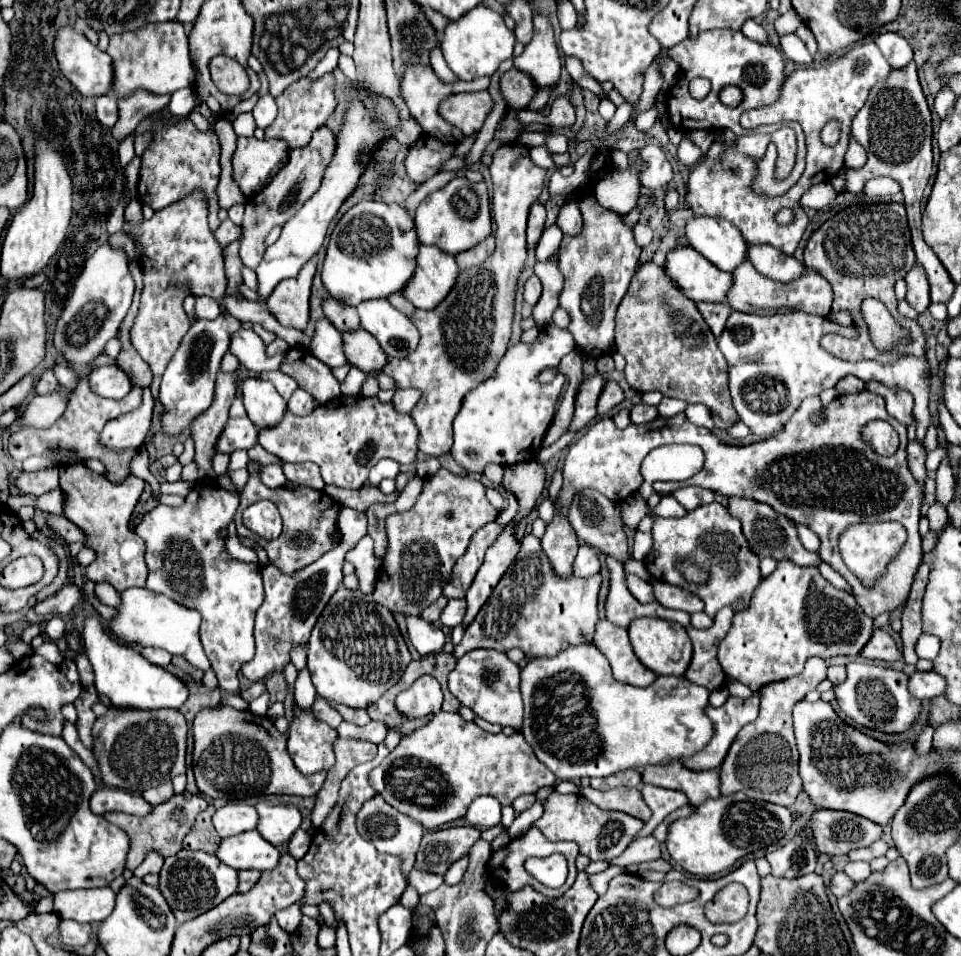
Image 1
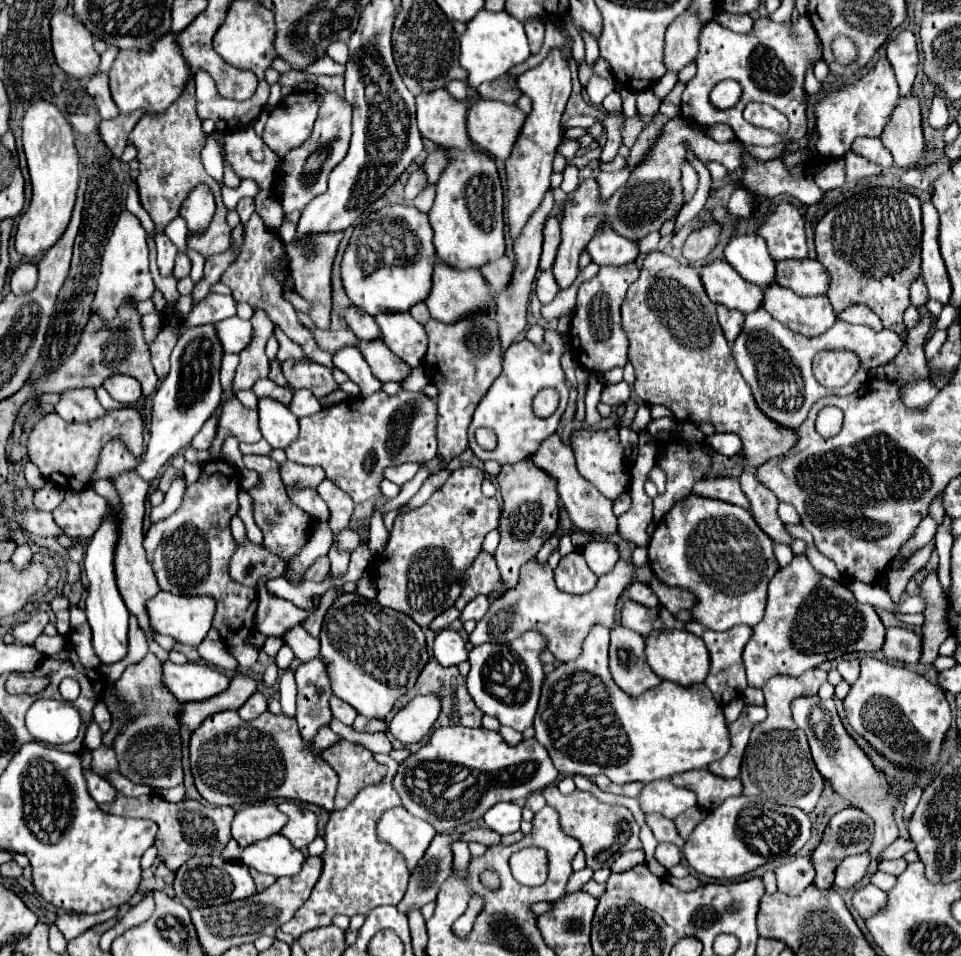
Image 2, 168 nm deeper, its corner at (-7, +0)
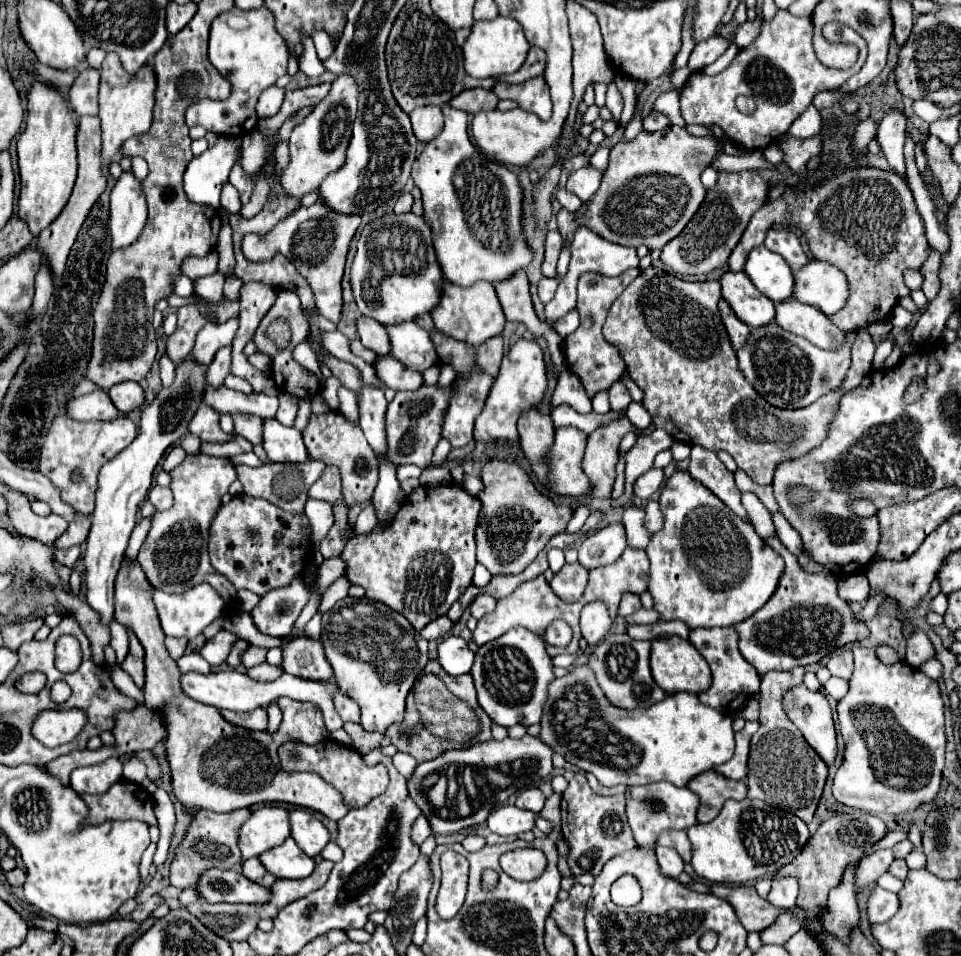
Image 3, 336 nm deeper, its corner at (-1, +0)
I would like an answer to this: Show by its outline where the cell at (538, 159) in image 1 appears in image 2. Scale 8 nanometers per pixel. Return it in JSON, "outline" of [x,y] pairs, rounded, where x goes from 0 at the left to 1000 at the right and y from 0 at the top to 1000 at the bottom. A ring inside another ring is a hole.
{"outline":[[[594,145],[594,147],[586,147],[580,158],[582,158],[588,166],[596,166],[596,164],[600,162],[600,156],[602,156],[602,150],[600,150],[598,145]]]}

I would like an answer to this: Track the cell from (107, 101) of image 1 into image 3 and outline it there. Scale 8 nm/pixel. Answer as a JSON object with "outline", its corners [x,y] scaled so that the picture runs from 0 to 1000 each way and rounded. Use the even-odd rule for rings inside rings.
{"outline":[[[84,68],[82,78],[78,81],[78,85],[72,93],[72,106],[82,122],[101,120],[101,116],[103,116],[101,95],[103,95],[103,74],[93,68]]]}

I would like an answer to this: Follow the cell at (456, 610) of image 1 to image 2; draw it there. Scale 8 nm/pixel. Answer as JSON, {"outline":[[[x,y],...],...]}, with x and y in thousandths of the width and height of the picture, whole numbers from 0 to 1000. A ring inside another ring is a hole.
{"outline":[[[498,622],[498,624],[494,624],[490,631],[486,631],[486,635],[480,639],[480,650],[484,652],[484,650],[488,650],[488,647],[494,647],[494,650],[498,650],[498,647],[503,647],[503,643],[505,643],[505,639],[509,637],[509,624],[505,624],[505,622]]]}

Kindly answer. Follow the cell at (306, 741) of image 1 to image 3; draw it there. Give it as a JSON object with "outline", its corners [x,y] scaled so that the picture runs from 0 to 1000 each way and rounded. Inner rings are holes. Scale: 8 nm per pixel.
{"outline":[[[311,664],[303,668],[284,668],[284,675],[294,679],[294,700],[299,704],[328,712],[342,712],[347,708],[347,700],[338,689],[332,668]]]}

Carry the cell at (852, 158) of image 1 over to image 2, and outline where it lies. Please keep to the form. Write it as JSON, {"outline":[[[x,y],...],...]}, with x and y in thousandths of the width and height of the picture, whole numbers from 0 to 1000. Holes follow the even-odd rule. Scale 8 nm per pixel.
{"outline":[[[896,143],[896,145],[890,145],[888,154],[886,154],[890,160],[896,160],[898,164],[902,164],[904,168],[917,173],[917,175],[925,175],[929,168],[927,168],[927,160],[917,152],[915,145],[902,145],[902,143]]]}

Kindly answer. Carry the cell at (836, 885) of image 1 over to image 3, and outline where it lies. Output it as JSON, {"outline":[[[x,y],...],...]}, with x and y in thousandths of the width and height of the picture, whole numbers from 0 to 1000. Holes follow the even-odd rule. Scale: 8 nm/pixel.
{"outline":[[[911,928],[904,936],[904,945],[902,945],[902,953],[904,953],[904,963],[906,965],[921,965],[925,963],[935,949],[935,940],[931,934],[921,932],[917,928]]]}

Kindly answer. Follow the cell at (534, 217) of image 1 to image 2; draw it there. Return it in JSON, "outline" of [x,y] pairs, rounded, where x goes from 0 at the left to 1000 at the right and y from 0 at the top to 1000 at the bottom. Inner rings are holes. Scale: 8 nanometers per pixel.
{"outline":[[[573,223],[569,227],[569,233],[565,237],[565,265],[563,265],[563,275],[561,279],[565,283],[571,283],[573,277],[575,277],[575,271],[578,271],[578,265],[580,265],[580,258],[582,258],[582,233],[578,229],[578,223]]]}

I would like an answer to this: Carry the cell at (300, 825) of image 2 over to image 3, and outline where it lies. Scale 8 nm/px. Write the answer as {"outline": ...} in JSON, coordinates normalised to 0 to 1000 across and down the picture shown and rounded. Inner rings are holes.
{"outline":[[[315,846],[301,848],[301,859],[305,869],[303,876],[322,896],[330,896],[336,890],[336,886],[342,882],[340,865],[332,857],[328,857],[322,848]]]}

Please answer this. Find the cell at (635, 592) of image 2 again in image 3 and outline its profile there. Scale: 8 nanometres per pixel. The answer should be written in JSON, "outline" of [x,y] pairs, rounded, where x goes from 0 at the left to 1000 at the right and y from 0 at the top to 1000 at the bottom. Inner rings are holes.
{"outline":[[[652,620],[652,622],[648,622],[648,627],[646,627],[646,631],[644,631],[644,639],[642,639],[642,643],[652,645],[652,643],[665,639],[665,637],[667,637],[667,629],[665,629],[665,624],[659,622],[659,620]]]}

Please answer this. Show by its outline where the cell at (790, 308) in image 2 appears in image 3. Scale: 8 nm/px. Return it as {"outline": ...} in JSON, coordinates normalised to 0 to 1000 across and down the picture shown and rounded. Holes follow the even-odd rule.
{"outline":[[[827,313],[806,319],[809,334],[806,338],[821,348],[834,350],[852,365],[871,367],[879,357],[879,346],[869,342],[865,334],[854,327],[850,321],[831,317]]]}

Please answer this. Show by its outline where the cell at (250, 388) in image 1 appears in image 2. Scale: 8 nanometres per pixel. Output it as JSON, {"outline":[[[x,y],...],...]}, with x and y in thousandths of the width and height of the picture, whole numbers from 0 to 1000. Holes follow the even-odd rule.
{"outline":[[[270,417],[270,447],[274,459],[286,470],[297,470],[311,455],[311,442],[303,432],[301,424],[288,422],[288,417]]]}

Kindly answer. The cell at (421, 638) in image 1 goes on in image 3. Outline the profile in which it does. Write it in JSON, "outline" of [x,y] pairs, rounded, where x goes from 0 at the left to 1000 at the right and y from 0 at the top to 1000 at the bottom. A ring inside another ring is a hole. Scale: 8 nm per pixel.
{"outline":[[[465,666],[457,675],[457,694],[467,706],[484,706],[492,698],[494,683],[486,677],[484,668],[480,666]]]}

